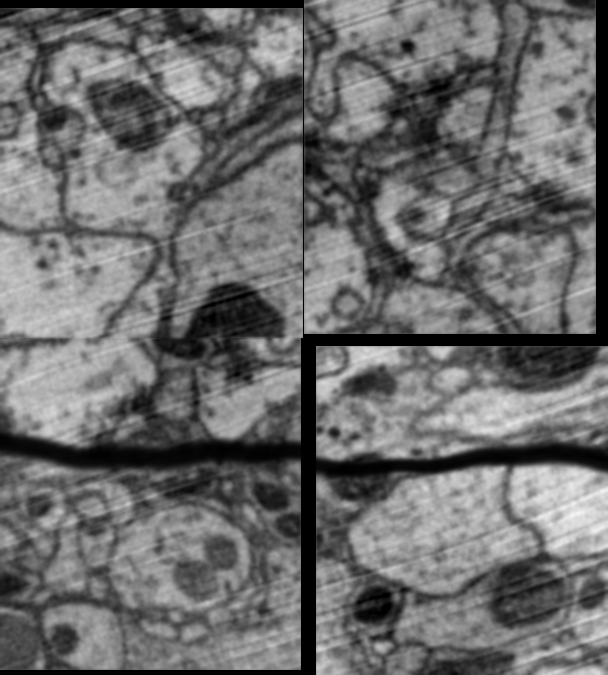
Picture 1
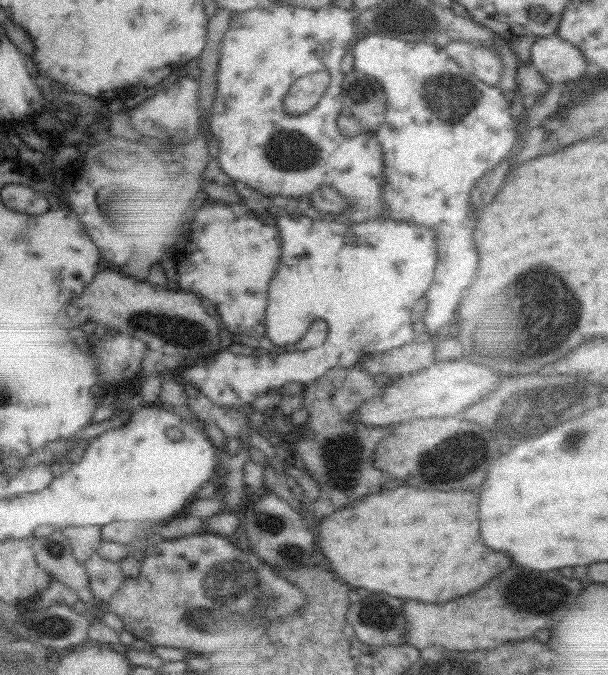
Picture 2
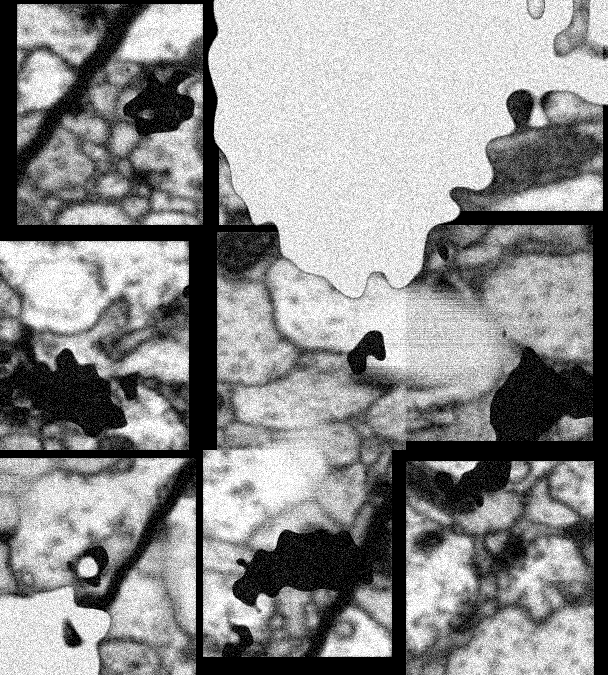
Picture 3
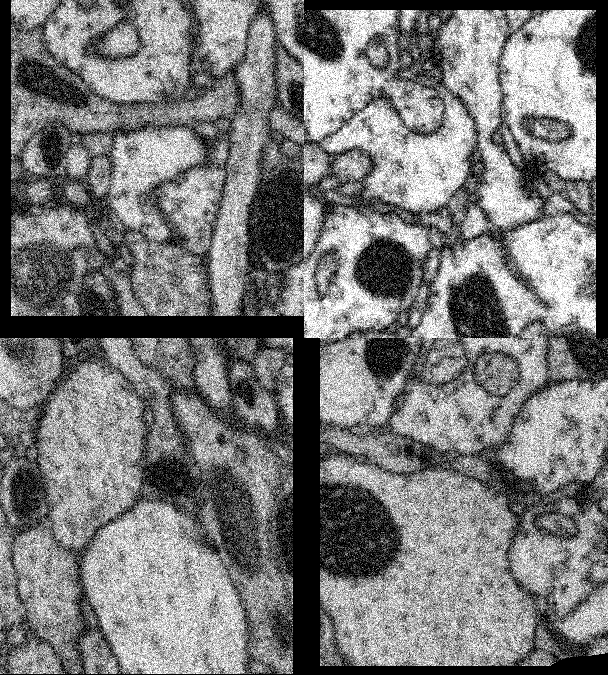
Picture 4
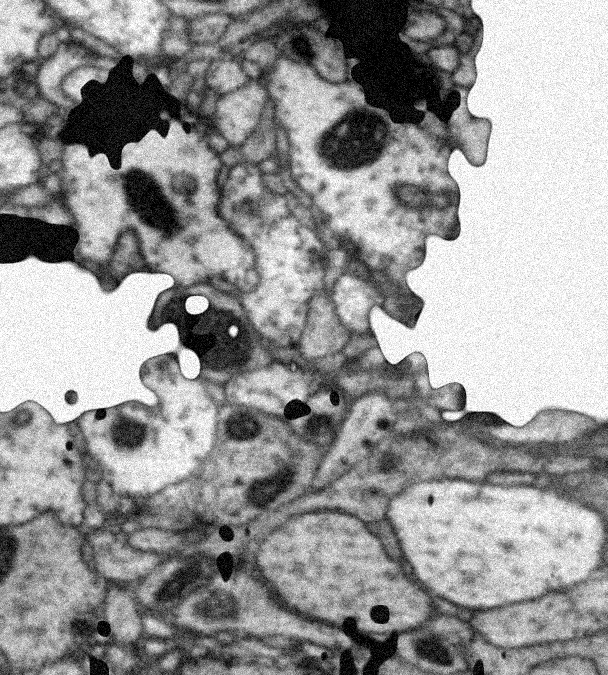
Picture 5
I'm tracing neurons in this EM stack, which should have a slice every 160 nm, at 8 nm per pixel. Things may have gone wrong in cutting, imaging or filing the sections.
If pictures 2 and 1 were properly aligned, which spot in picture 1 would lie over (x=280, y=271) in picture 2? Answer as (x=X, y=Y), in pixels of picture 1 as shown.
(x=571, y=281)

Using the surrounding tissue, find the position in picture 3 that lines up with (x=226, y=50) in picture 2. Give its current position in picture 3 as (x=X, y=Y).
(x=25, y=514)

